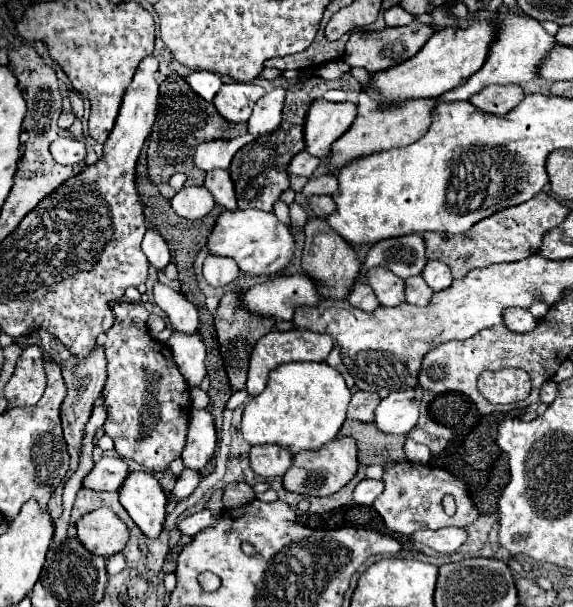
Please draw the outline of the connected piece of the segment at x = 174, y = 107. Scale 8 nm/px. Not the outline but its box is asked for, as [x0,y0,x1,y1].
[148,75,238,199]

